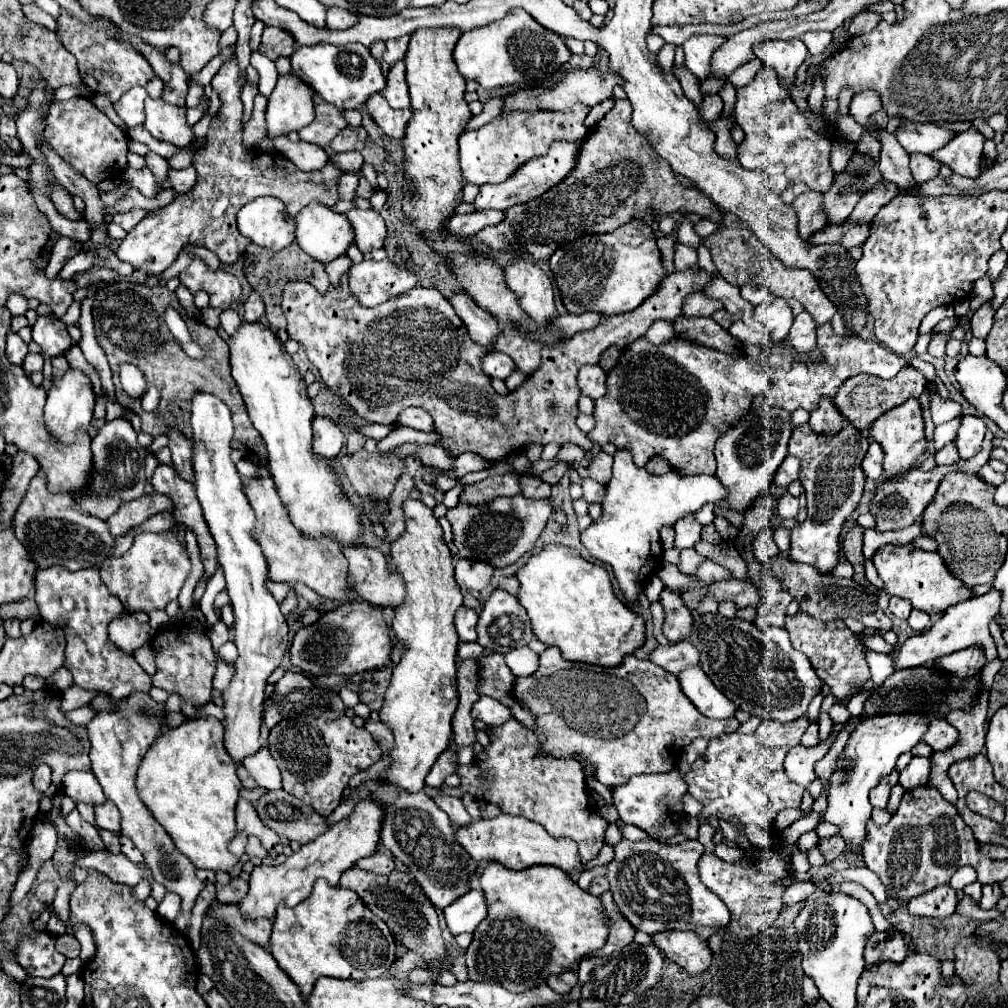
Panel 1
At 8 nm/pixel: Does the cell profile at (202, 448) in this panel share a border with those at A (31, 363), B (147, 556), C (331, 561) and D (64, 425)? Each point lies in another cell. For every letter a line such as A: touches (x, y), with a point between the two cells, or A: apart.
A: apart
B: apart
C: touches (254, 529)
D: apart

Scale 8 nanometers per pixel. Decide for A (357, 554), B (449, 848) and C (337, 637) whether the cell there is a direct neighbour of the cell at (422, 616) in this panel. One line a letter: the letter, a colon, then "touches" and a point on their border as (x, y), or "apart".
A: touches (400, 578)
B: touches (398, 787)
C: touches (391, 631)

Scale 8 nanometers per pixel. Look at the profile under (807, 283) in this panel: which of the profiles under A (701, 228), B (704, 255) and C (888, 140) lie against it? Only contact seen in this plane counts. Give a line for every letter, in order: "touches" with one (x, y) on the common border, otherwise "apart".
A: touches (711, 232)
B: touches (711, 256)
C: apart

